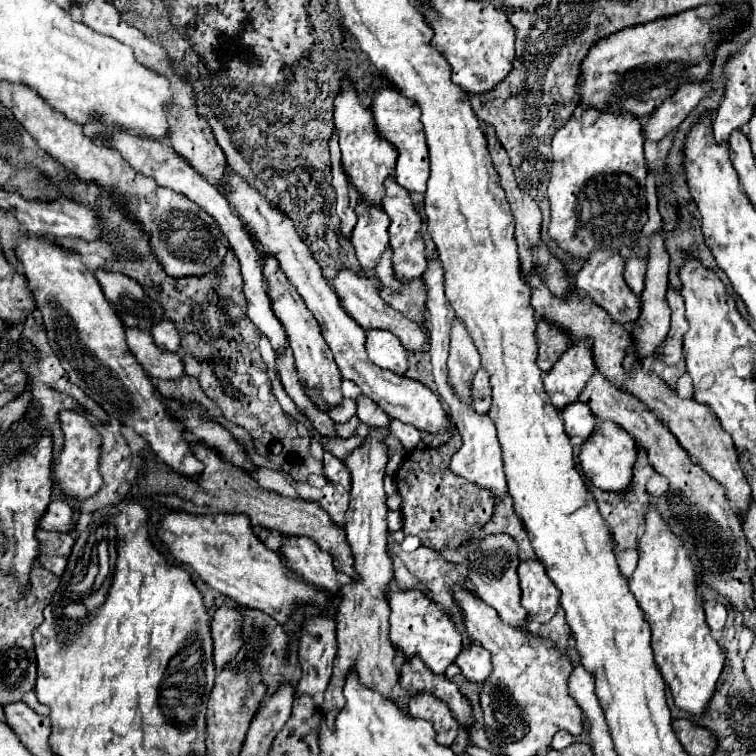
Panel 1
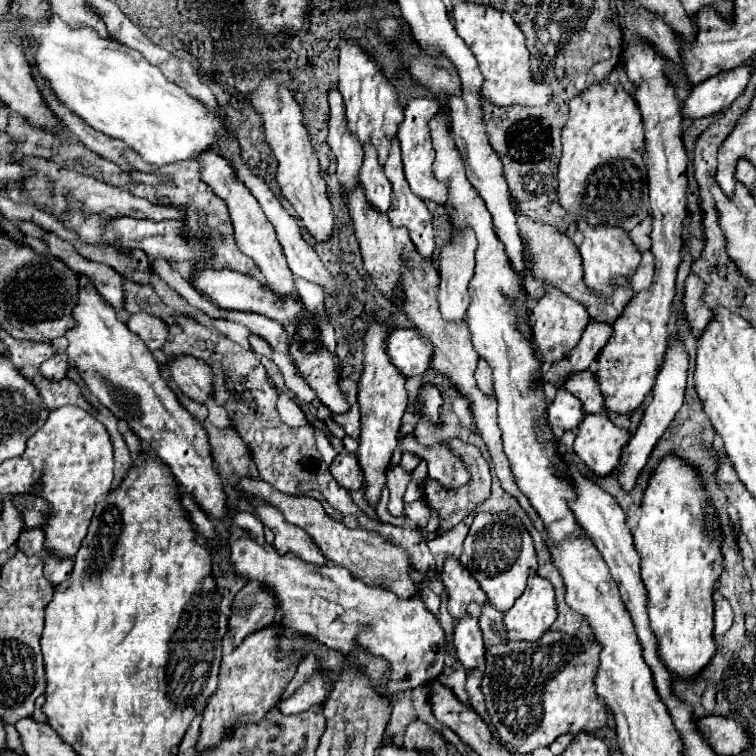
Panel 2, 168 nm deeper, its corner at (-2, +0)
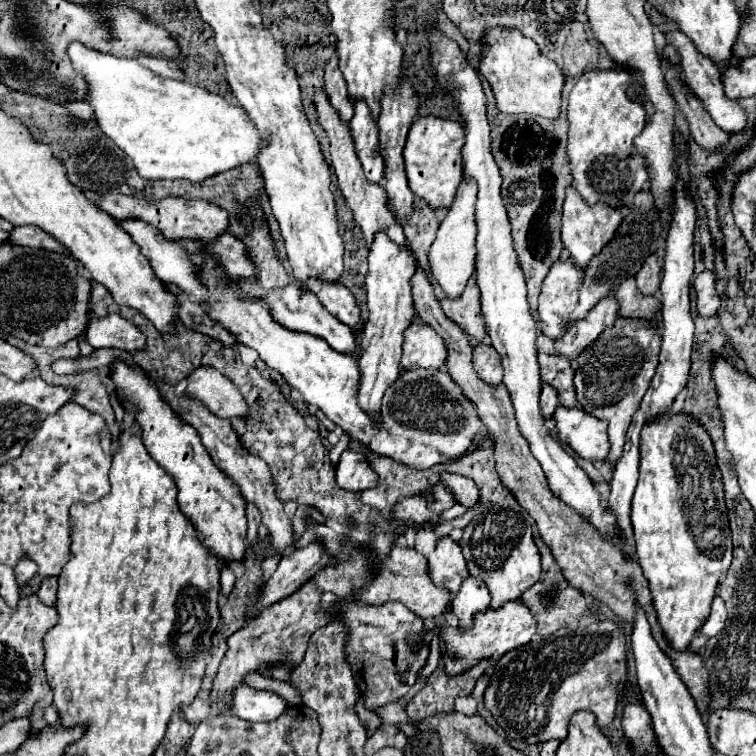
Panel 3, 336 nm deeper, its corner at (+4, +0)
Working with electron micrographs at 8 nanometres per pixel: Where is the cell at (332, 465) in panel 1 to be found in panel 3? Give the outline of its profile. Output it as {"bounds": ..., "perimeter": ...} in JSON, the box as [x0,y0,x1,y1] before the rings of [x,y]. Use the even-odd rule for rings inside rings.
{"bounds":[336,450,376,492],"perimeter":[[[344,450],[336,466],[336,484],[348,492],[362,492],[376,486],[376,474],[370,470],[364,454]]]}

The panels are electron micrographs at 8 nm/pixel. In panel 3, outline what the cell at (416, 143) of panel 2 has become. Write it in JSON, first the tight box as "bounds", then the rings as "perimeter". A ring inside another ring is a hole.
{"bounds":[404,114,464,210],"perimeter":[[[428,114],[412,122],[404,146],[404,164],[406,164],[408,186],[414,192],[414,196],[426,200],[436,210],[448,208],[452,204],[456,188],[464,180],[462,156],[460,156],[462,146],[464,146],[464,130],[454,120]]]}

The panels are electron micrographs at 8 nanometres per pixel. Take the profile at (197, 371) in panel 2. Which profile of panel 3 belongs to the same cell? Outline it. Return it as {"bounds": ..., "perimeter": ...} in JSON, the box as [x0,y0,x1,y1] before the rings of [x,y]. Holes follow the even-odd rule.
{"bounds":[186,366,248,418],"perimeter":[[[212,366],[194,368],[186,380],[186,396],[202,402],[218,418],[242,418],[248,410],[238,388]]]}

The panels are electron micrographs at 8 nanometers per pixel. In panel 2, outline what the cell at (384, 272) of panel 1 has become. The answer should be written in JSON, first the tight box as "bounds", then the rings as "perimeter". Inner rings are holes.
{"bounds":[346,184,546,538],"perimeter":[[[358,184],[358,188],[348,196],[346,200],[348,204],[348,212],[350,218],[354,220],[354,230],[356,230],[356,240],[360,244],[362,256],[364,256],[364,266],[368,270],[368,274],[372,276],[372,280],[376,282],[378,290],[390,298],[392,290],[396,286],[402,286],[402,304],[400,310],[408,316],[408,320],[414,324],[414,328],[418,332],[422,332],[422,336],[430,338],[434,342],[434,360],[432,360],[432,368],[436,372],[440,372],[442,376],[448,376],[450,382],[454,384],[454,388],[458,388],[472,404],[474,408],[474,422],[476,428],[482,436],[482,440],[486,442],[492,462],[494,462],[494,470],[496,476],[502,484],[502,488],[512,494],[520,506],[526,510],[526,514],[530,516],[530,520],[534,522],[536,530],[542,534],[542,538],[546,538],[546,530],[542,526],[542,520],[538,518],[538,514],[534,512],[532,504],[526,500],[526,496],[518,490],[514,474],[510,470],[508,458],[502,450],[502,438],[500,438],[500,428],[496,424],[496,398],[494,396],[486,396],[480,392],[480,388],[474,384],[474,372],[476,372],[476,362],[478,362],[478,354],[474,352],[472,340],[470,340],[470,330],[466,326],[466,322],[448,322],[442,318],[440,310],[438,310],[438,300],[436,300],[436,290],[438,290],[438,270],[434,266],[434,262],[430,258],[424,258],[418,254],[418,250],[414,248],[414,242],[410,240],[406,228],[394,228],[388,220],[388,216],[382,216],[382,212],[374,212],[374,208],[370,208],[370,204],[366,204],[366,196],[362,192],[362,184]]]}

